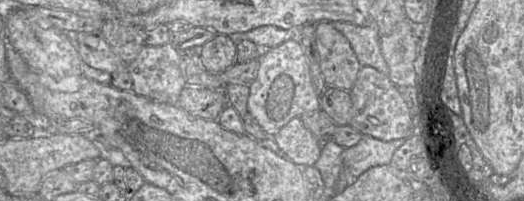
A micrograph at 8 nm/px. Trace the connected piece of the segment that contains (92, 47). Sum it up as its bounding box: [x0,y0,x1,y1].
[74,34,125,74]

